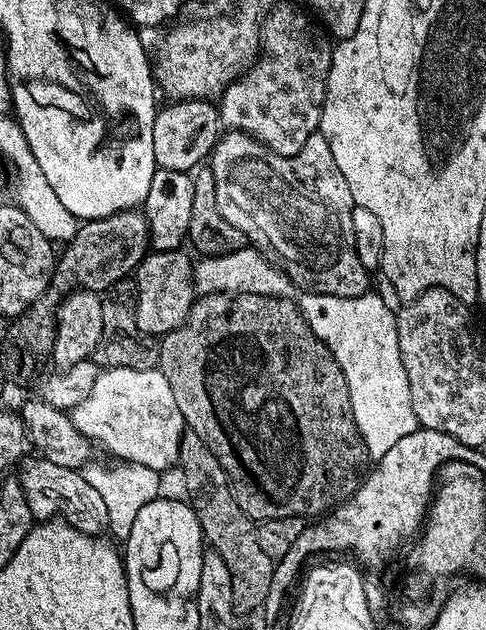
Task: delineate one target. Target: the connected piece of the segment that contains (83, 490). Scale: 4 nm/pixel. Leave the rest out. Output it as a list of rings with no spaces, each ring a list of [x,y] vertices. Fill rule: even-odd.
[[[39,456],[23,463],[24,471],[18,474],[22,492],[26,492],[26,504],[30,504],[30,512],[36,520],[60,519],[73,526],[78,532],[100,536],[109,529],[106,503],[102,496],[90,484],[86,484],[83,473],[79,469],[67,470],[50,464],[50,460]],[[28,462],[28,463],[27,463]]]

